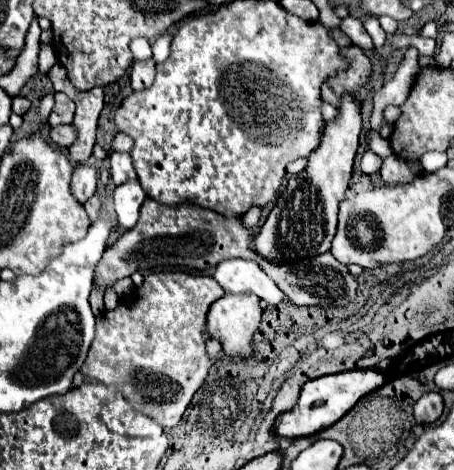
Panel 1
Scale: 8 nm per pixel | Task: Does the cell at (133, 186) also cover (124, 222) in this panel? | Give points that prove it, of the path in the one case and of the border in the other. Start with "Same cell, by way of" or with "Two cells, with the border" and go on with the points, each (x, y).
Same cell, by way of (126, 204)

